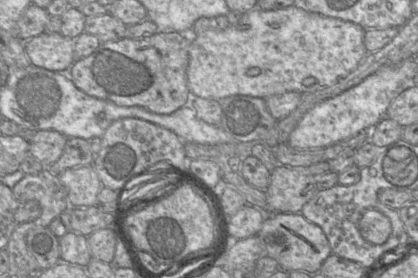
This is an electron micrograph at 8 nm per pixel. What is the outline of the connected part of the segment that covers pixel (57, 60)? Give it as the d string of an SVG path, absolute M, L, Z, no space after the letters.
M43 32L22 42L32 65L68 77L68 70L75 62L75 39L63 36L60 32Z

